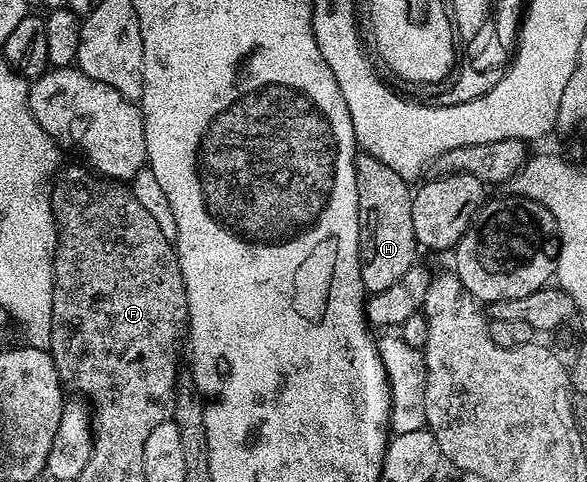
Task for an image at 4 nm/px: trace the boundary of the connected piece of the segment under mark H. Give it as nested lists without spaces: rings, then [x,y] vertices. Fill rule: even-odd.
[[[365,152],[359,153],[356,159],[356,188],[360,208],[360,276],[364,280],[367,295],[372,295],[384,292],[384,288],[396,284],[396,280],[400,280],[400,276],[404,276],[404,272],[408,272],[408,268],[415,265],[417,258],[414,257],[420,253],[420,247],[416,232],[412,232],[414,196],[411,183],[407,179],[396,176],[396,172],[388,168],[388,164],[380,164],[380,160]]]

